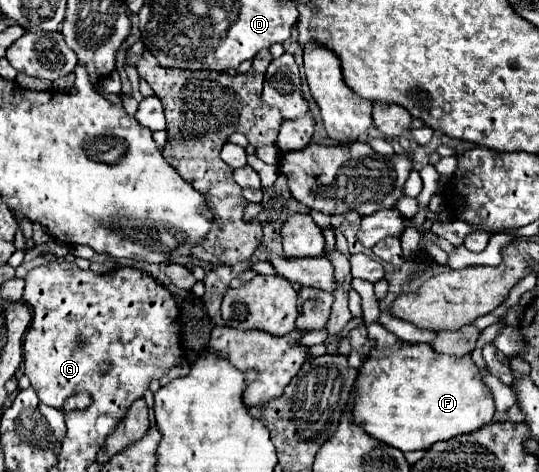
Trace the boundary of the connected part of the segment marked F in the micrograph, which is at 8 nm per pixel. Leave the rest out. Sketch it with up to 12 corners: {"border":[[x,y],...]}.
{"border":[[379,324],[351,390],[355,426],[401,452],[491,422],[469,354],[439,354]]}

